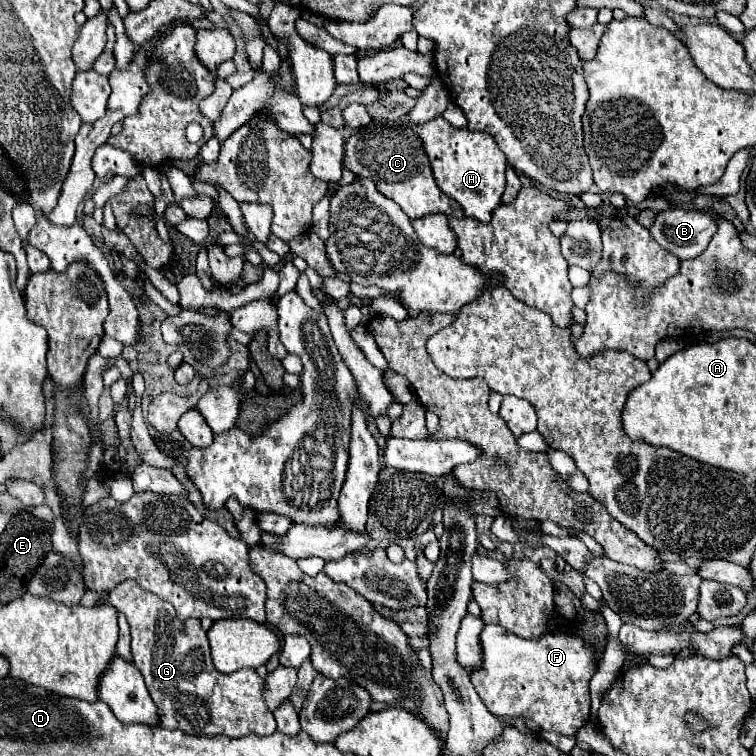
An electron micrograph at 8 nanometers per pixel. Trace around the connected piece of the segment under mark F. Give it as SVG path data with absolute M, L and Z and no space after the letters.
M485 625L481 645L483 669L471 673L471 683L493 715L523 715L535 721L543 731L561 735L575 735L589 721L589 679L599 667L595 643L585 641L573 631L547 633L541 639L521 639L497 625Z

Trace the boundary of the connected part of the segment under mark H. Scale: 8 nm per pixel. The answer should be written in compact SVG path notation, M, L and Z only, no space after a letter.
M435 117L423 125L415 125L415 133L423 141L423 149L431 161L433 177L441 191L455 199L465 215L481 223L489 223L493 209L501 205L505 191L505 155L487 133L473 133L469 129L451 127L443 117Z

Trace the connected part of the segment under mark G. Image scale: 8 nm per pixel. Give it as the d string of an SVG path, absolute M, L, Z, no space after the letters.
M133 581L117 585L107 595L107 601L117 611L125 613L131 625L133 663L141 675L145 675L145 685L157 705L159 727L209 737L275 733L275 717L263 701L265 679L259 677L254 668L244 668L231 674L219 673L213 667L209 641L199 619L179 621L173 605L141 589Z

